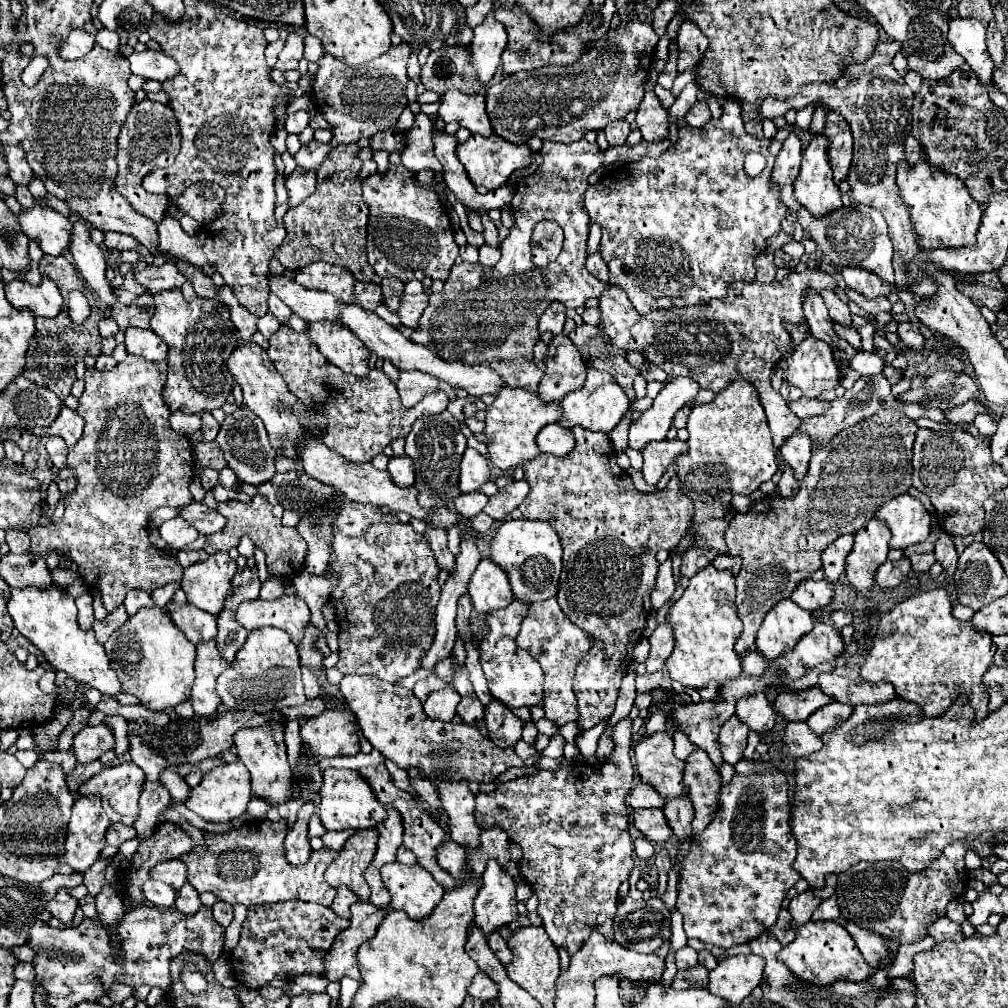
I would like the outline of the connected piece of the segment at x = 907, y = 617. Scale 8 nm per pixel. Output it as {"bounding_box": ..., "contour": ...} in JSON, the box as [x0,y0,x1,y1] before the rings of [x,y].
{"bounding_box":[862,588,996,722],"contour":[[[934,588],[930,592],[920,592],[916,596],[906,598],[904,602],[896,604],[896,608],[882,616],[878,634],[874,636],[872,650],[862,664],[862,678],[870,682],[886,680],[892,682],[896,694],[904,700],[916,702],[922,706],[926,716],[940,716],[944,714],[960,694],[966,694],[972,708],[976,710],[976,722],[988,714],[988,692],[984,690],[982,676],[992,666],[992,658],[996,654],[996,646],[992,644],[992,636],[988,632],[980,632],[972,626],[972,622],[958,622],[952,616],[952,602],[950,594],[944,588]]]}

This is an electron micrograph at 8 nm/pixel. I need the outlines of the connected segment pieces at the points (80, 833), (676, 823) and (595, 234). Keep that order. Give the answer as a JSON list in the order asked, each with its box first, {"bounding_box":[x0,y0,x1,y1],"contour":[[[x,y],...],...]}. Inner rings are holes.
[{"bounding_box":[62,796,110,872],"contour":[[[98,796],[76,798],[76,802],[72,806],[72,818],[68,822],[68,834],[66,834],[66,842],[64,842],[66,852],[62,856],[62,862],[68,864],[76,872],[88,870],[96,860],[100,860],[100,850],[106,846],[104,834],[106,834],[108,826],[110,826],[110,818],[106,816]]]},{"bounding_box":[664,794,692,842],"contour":[[[688,794],[676,796],[676,798],[666,798],[664,804],[664,816],[674,830],[674,836],[684,842],[690,836],[690,822],[692,822],[692,802]]]},{"bounding_box":[588,224,600,254],"contour":[[[590,224],[590,236],[588,236],[588,254],[594,254],[600,248],[600,226]]]}]

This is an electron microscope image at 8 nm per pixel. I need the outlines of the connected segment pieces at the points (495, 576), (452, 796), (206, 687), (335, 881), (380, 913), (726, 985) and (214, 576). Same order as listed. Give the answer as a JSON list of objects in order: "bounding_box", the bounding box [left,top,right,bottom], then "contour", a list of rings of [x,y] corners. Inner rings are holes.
[{"bounding_box":[468,560,514,614],"contour":[[[482,560],[474,570],[468,594],[472,598],[472,606],[480,614],[504,608],[514,600],[506,572],[490,560]]]},{"bounding_box":[438,780,480,846],"contour":[[[442,780],[438,794],[442,798],[444,812],[448,814],[452,840],[460,846],[478,846],[480,828],[474,822],[474,794],[468,788],[468,782]]]},{"bounding_box":[190,642,230,718],"contour":[[[200,642],[196,646],[196,680],[192,686],[190,702],[194,706],[196,716],[210,718],[222,706],[220,696],[216,694],[216,678],[224,672],[230,664],[220,656],[216,642]]]},{"bounding_box":[324,828,378,900],"contour":[[[376,828],[358,830],[344,848],[340,850],[340,856],[328,866],[324,878],[334,886],[348,886],[360,900],[368,900],[370,890],[364,880],[364,870],[370,866],[374,854],[376,854],[376,842],[378,832]]]},{"bounding_box":[324,902,390,982],"contour":[[[356,902],[350,906],[350,912],[350,926],[338,934],[324,962],[326,978],[330,982],[338,982],[342,976],[350,976],[360,982],[360,968],[356,962],[358,948],[362,942],[370,940],[376,934],[390,908],[378,908],[372,906],[372,902]]]},{"bounding_box":[708,954,764,1004],"contour":[[[738,954],[728,956],[718,962],[714,970],[710,970],[708,990],[716,996],[726,998],[732,1004],[738,1004],[762,982],[764,960],[754,954]]]},{"bounding_box":[180,554,236,616],"contour":[[[212,554],[208,560],[196,562],[184,570],[180,588],[186,592],[190,604],[216,616],[222,610],[222,600],[230,592],[234,574],[236,562],[228,554]]]}]

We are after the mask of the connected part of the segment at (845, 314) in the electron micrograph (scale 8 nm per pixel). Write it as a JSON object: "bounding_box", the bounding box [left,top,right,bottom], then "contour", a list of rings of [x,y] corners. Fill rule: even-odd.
{"bounding_box":[822,290,852,324],"contour":[[[824,290],[822,294],[826,306],[828,306],[828,312],[830,312],[830,318],[834,322],[840,322],[840,324],[852,324],[852,316],[850,316],[850,308],[846,302],[842,302],[834,290]]]}

